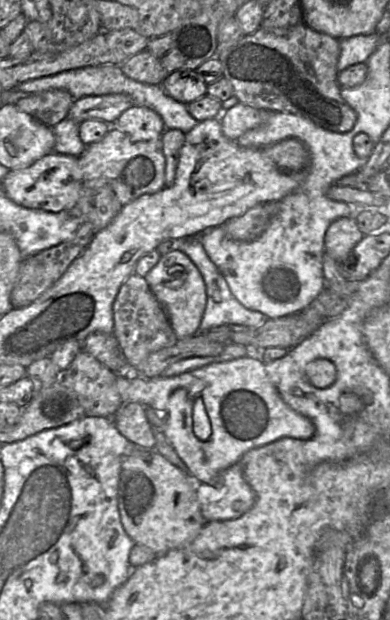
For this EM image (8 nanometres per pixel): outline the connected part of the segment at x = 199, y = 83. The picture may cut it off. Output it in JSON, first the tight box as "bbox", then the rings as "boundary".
{"bbox":[161,70,208,104],"boundary":[[[176,70],[166,76],[161,87],[176,101],[189,104],[206,95],[208,85],[196,70]]]}

